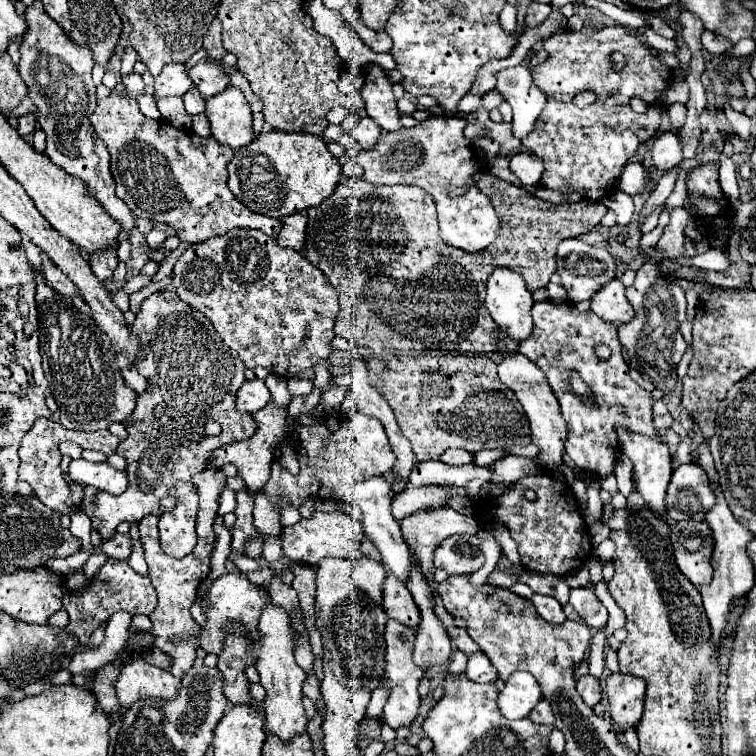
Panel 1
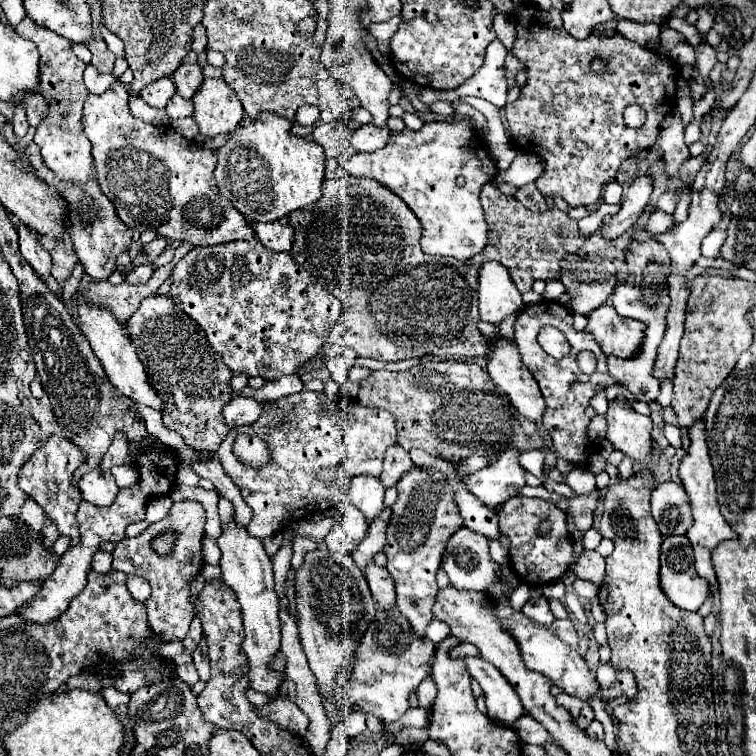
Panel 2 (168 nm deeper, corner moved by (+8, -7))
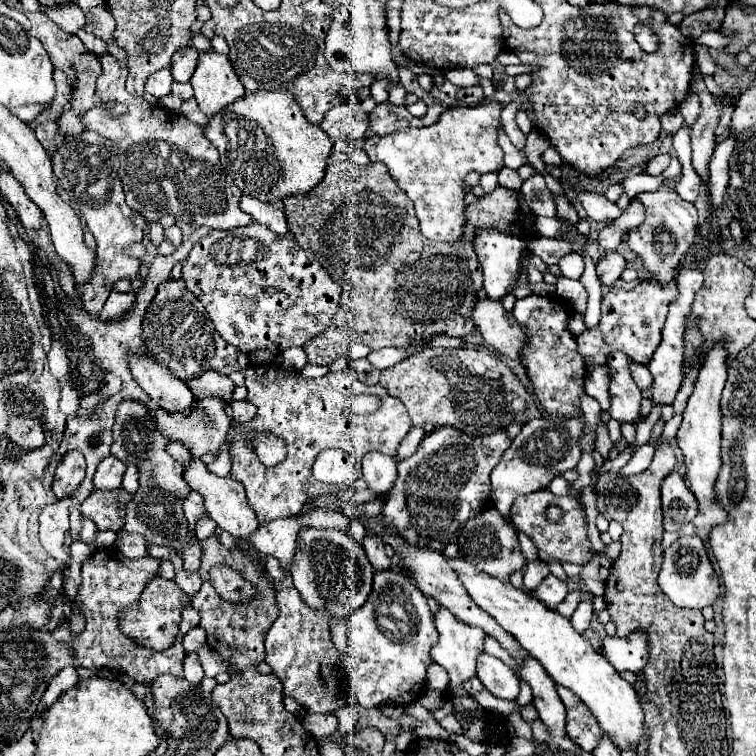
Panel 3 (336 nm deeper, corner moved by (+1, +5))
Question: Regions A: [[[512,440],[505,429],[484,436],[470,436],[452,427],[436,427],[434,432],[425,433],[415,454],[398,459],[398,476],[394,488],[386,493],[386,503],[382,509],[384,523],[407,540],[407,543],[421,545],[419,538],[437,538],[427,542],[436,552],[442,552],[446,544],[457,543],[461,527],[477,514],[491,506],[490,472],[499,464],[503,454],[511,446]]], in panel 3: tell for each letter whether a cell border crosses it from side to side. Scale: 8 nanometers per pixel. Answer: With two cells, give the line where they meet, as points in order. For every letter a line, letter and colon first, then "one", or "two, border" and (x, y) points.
A: one

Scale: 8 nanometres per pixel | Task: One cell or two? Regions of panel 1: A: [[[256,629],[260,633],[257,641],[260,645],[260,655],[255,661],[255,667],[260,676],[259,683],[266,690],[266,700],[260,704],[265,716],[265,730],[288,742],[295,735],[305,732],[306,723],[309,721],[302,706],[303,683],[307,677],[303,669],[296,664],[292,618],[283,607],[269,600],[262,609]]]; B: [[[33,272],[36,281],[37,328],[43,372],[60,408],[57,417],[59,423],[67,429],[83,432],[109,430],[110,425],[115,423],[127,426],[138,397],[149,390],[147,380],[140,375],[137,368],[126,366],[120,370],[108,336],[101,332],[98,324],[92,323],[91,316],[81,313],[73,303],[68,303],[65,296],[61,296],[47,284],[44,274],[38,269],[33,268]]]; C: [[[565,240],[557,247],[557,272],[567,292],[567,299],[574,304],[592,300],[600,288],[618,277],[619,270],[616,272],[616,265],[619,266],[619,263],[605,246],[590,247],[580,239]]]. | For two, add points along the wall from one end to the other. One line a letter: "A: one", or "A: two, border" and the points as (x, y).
A: one
B: two, border (121, 370), (121, 377), (138, 396)
C: one

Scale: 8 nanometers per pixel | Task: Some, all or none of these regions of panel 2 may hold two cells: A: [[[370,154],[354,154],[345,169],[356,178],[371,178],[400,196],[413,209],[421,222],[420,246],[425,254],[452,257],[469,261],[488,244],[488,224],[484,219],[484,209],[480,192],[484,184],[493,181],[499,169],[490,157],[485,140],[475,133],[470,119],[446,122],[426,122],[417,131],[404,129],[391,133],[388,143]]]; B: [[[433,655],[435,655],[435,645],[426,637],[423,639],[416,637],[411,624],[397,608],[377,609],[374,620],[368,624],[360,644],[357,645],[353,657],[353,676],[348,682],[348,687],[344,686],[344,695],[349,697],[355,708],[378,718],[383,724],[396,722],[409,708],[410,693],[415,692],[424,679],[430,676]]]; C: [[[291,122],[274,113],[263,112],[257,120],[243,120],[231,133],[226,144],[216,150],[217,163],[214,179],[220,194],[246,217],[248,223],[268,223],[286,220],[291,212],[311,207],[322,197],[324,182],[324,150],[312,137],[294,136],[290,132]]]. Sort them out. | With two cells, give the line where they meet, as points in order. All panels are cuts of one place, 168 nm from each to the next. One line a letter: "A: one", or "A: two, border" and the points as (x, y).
A: one
B: one
C: one

